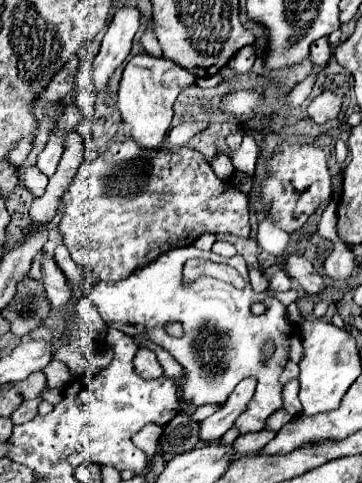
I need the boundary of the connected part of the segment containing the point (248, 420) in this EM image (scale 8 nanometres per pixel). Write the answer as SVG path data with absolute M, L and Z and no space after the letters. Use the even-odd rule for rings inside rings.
M185 246L185 248L175 248L171 252L165 252L163 256L159 256L157 260L153 260L151 264L143 266L139 272L133 272L129 278L119 280L119 282L97 282L91 290L91 300L95 302L101 318L105 320L105 324L109 328L121 330L127 336L149 336L155 344L163 346L183 368L185 368L185 380L181 386L181 396L187 402L193 402L195 406L203 406L203 404L225 404L227 396L233 392L233 388L247 376L255 376L257 378L257 392L251 400L251 404L247 406L247 410L235 420L235 426L241 430L241 434L247 432L259 432L265 426L265 418L275 412L277 408L281 408L281 388L287 380L291 380L293 376L299 374L299 356L303 356L303 346L301 346L301 336L299 336L299 328L291 322L285 320L285 304L281 304L277 298L269 296L267 292L263 294L255 294L249 286L249 276L247 276L247 266L245 260L241 256L233 256L233 258L225 258L225 264L233 266L245 280L247 286L243 290L237 290L231 284L225 284L225 288L219 286L219 282L215 278L197 278L193 284L183 286L181 284L181 252L191 252L185 256L193 258L195 252L201 258L203 250L197 250L195 246ZM253 302L263 302L267 306L267 312L261 316L255 316L251 312L251 304ZM167 322L181 322L183 324L183 338L173 338L165 332L165 324ZM265 342L271 342L275 352L271 354L271 358L263 358L263 346Z

